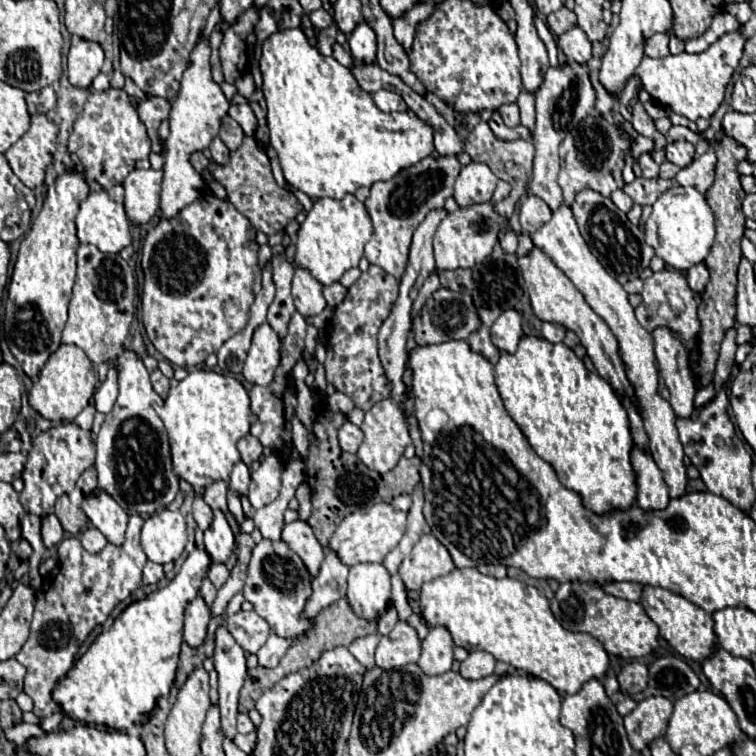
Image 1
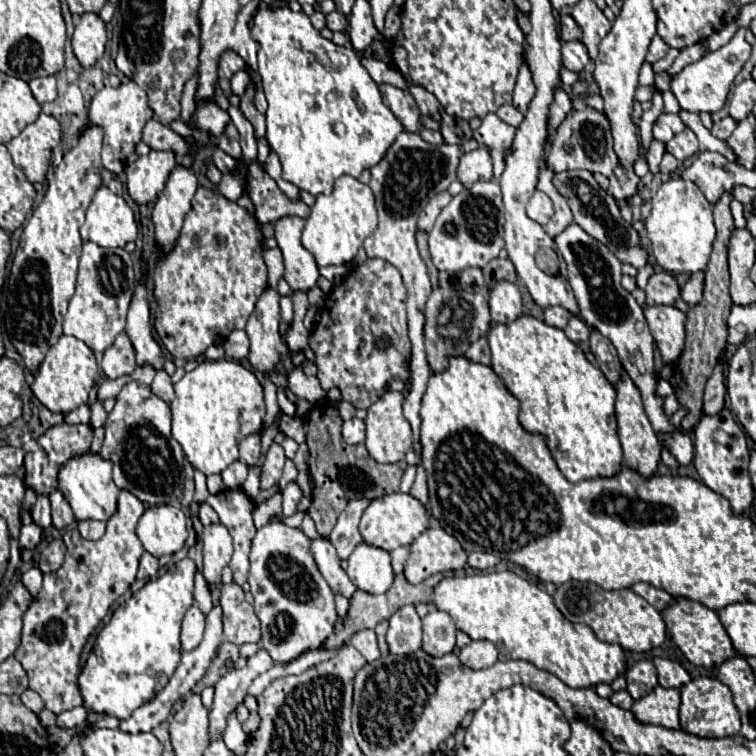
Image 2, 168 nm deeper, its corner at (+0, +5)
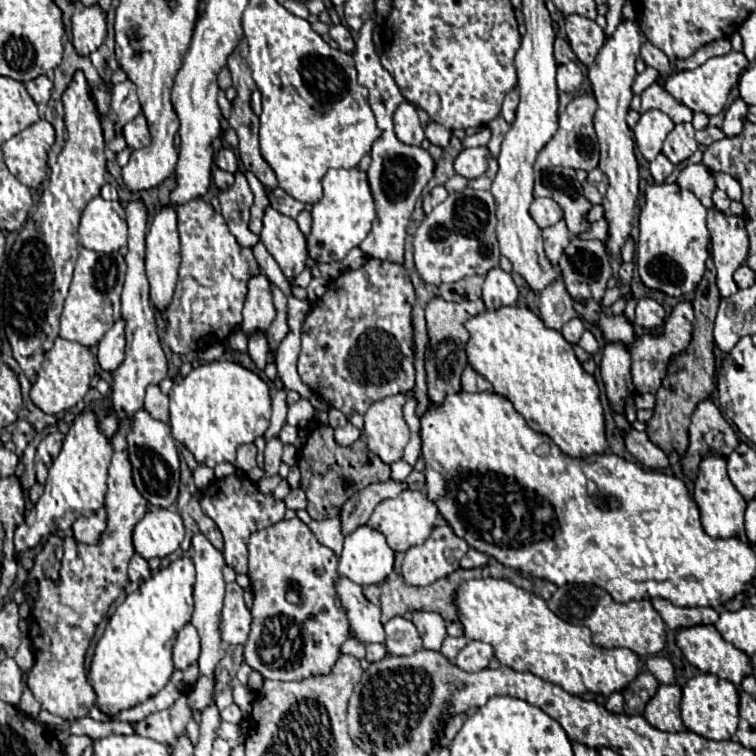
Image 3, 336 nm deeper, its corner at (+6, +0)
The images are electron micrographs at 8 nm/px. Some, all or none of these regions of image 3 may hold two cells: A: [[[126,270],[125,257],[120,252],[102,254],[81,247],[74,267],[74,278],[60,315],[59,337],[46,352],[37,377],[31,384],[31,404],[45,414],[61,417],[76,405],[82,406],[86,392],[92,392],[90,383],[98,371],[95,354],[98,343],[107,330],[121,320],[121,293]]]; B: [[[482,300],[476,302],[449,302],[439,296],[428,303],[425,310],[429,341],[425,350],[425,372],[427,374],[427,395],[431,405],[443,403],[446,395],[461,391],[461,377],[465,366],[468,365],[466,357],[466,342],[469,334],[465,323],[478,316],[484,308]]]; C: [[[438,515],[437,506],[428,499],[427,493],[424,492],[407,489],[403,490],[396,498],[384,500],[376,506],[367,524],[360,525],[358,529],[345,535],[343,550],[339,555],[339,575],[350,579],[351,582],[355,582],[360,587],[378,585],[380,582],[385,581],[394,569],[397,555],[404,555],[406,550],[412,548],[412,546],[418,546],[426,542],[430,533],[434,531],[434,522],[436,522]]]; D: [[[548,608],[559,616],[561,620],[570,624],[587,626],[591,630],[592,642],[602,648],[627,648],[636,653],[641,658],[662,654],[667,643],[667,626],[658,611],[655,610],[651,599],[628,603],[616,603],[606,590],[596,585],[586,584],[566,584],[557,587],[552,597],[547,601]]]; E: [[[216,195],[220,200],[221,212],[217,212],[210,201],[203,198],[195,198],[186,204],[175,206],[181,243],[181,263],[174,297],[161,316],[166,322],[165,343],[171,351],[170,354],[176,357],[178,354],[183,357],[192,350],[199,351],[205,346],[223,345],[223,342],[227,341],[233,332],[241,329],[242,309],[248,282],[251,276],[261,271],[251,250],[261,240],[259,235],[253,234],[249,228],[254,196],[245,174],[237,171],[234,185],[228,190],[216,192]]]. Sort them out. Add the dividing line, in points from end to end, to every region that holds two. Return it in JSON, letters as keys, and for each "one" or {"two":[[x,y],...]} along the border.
{"A":{"two":[[59,337],[77,341],[94,352]]},"B":"one","C":{"two":[[366,525],[377,529],[384,536],[387,544],[397,554]]},"D":"one","E":{"two":[[221,212],[227,229],[233,237],[241,245],[251,248]]}}

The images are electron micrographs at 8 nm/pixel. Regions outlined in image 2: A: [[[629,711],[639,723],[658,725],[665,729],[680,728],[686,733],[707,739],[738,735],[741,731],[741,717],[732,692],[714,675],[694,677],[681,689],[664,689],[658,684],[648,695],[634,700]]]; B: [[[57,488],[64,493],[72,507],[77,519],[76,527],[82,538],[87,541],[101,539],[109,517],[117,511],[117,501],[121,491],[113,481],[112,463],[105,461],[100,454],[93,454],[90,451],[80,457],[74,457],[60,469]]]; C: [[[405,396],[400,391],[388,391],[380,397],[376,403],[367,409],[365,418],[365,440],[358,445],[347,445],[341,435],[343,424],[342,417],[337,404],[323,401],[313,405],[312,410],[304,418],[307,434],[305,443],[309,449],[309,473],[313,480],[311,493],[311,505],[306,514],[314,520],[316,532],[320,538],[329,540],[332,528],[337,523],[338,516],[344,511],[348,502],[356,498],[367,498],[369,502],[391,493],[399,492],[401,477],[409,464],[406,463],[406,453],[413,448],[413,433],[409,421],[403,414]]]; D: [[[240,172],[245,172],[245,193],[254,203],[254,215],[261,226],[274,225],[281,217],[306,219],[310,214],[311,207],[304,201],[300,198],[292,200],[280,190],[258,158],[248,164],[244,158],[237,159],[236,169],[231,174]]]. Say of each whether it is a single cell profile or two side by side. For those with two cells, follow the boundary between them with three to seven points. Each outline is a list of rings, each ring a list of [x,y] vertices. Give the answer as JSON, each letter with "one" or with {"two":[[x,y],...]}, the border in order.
{"A":{"two":[[681,689],[678,707],[679,727]]},"B":{"two":[[77,521],[95,519],[106,522]]},"C":{"two":[[362,444],[365,446],[369,456],[380,463],[403,460]]},"D":"one"}

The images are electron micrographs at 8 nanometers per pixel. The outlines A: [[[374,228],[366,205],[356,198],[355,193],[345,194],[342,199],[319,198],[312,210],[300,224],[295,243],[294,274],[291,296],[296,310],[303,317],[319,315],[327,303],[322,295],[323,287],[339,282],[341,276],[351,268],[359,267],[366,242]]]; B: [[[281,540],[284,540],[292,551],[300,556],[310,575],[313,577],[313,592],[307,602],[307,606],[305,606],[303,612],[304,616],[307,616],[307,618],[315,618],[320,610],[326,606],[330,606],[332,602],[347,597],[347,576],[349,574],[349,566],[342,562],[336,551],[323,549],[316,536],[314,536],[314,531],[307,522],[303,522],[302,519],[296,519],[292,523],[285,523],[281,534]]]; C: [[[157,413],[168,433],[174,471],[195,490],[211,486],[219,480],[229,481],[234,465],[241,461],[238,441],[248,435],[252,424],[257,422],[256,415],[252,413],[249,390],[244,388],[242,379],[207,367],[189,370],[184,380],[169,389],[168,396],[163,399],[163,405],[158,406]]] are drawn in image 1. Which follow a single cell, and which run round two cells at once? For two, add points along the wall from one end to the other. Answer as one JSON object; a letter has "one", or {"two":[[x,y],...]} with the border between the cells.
{"A":{"two":[[294,265],[305,267],[323,286]]},"B":{"two":[[325,549],[320,569],[314,577]]},"C":"one"}

